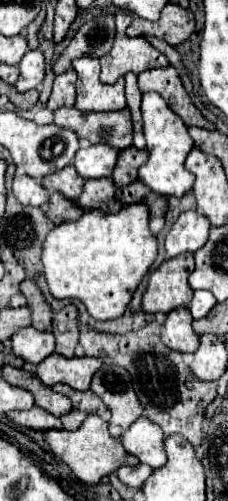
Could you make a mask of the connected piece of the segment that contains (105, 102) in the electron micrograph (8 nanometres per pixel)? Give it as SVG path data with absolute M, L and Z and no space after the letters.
M82 56L72 60L74 70L78 72L76 84L76 108L82 112L106 112L106 110L122 110L126 106L124 100L124 80L120 78L116 84L108 86L98 80L100 66L96 58Z

